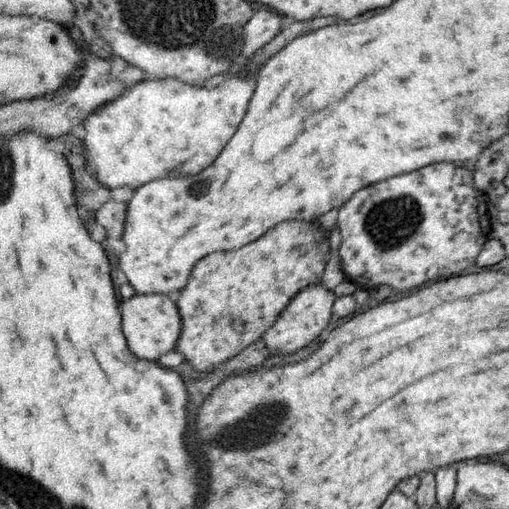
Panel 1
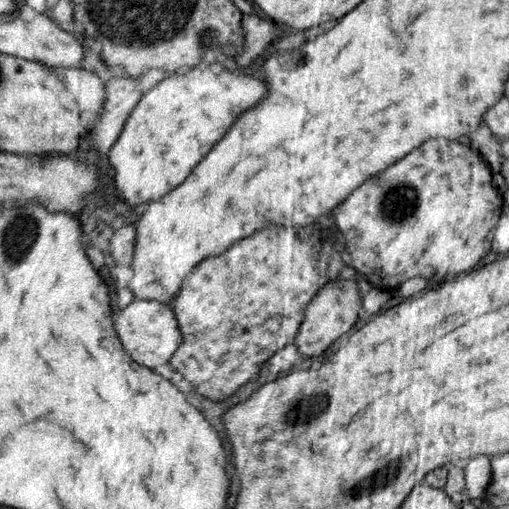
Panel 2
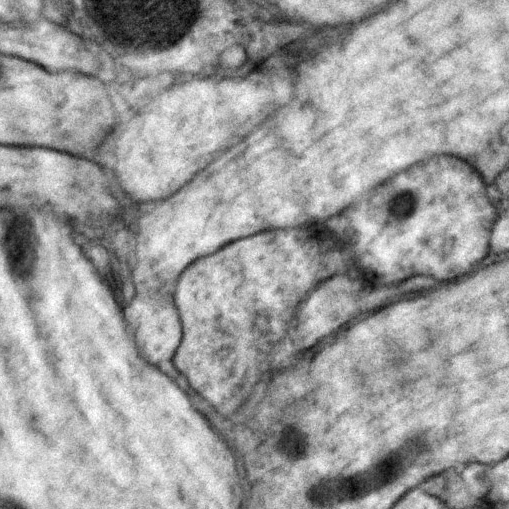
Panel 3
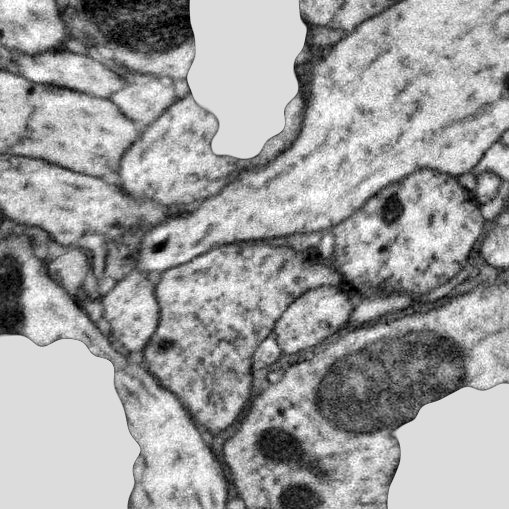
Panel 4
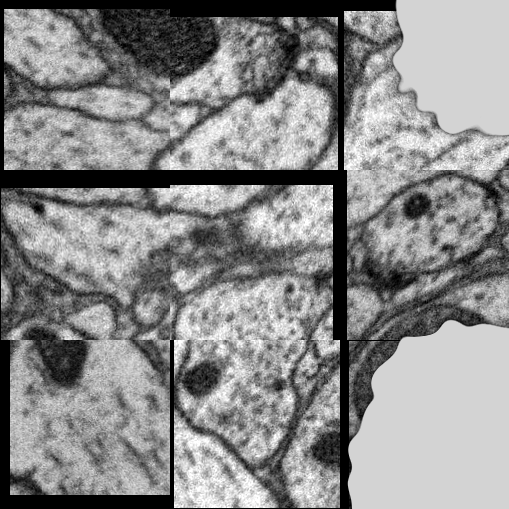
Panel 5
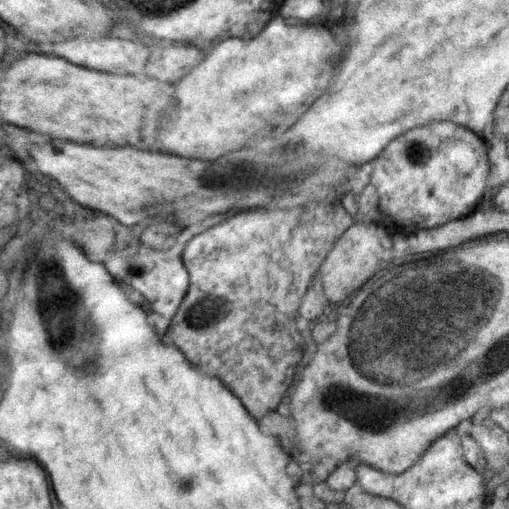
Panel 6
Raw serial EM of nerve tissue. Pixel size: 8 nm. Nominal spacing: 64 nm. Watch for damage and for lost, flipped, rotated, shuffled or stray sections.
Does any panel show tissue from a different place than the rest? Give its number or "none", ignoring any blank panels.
none

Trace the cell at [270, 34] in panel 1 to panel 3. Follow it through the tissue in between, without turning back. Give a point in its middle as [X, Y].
[280, 33]

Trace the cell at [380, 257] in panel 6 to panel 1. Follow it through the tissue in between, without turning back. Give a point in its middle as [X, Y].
[308, 315]

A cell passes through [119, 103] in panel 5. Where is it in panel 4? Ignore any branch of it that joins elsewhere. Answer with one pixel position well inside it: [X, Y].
[62, 68]

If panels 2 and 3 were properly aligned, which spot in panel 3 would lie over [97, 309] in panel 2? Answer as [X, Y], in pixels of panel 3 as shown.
[104, 307]

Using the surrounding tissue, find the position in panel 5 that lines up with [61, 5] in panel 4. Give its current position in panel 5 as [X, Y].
[79, 33]

